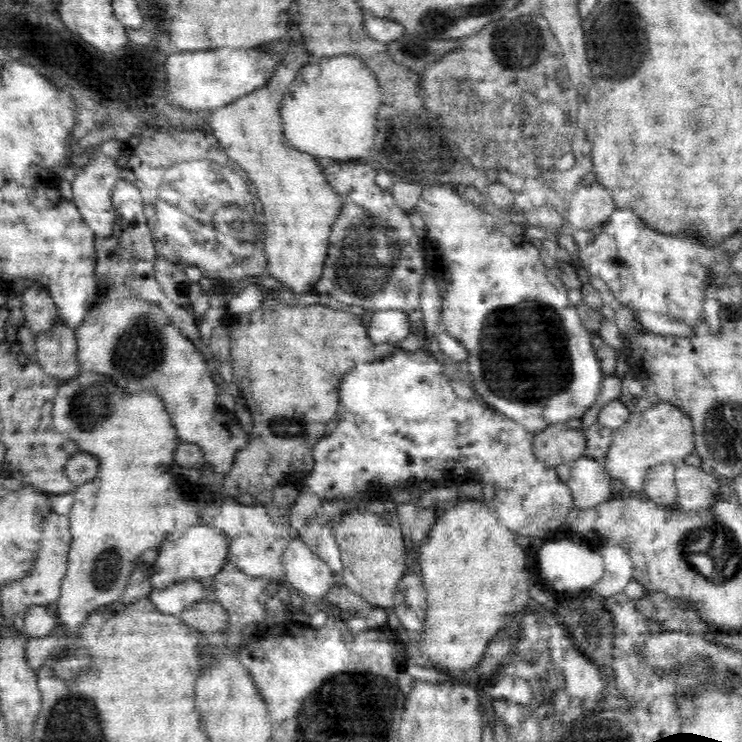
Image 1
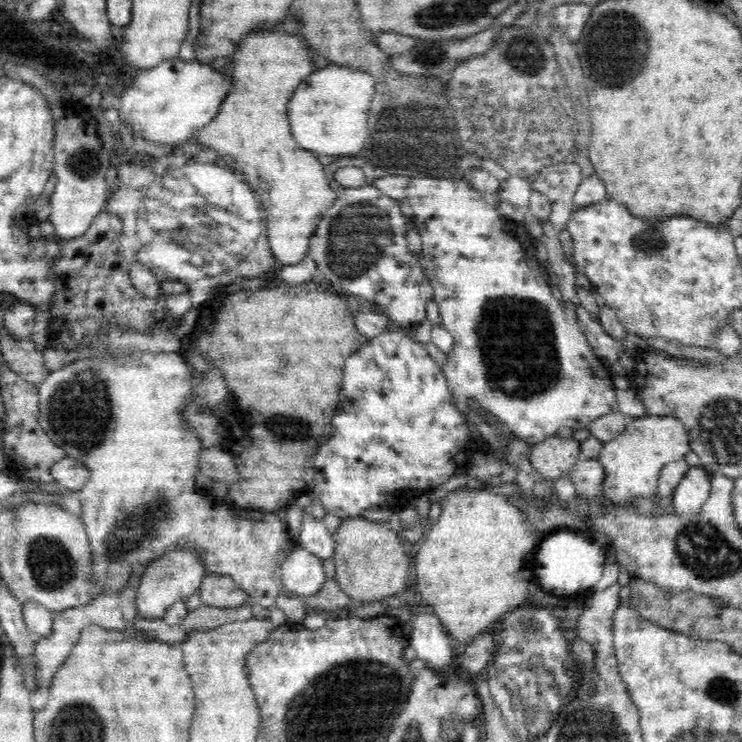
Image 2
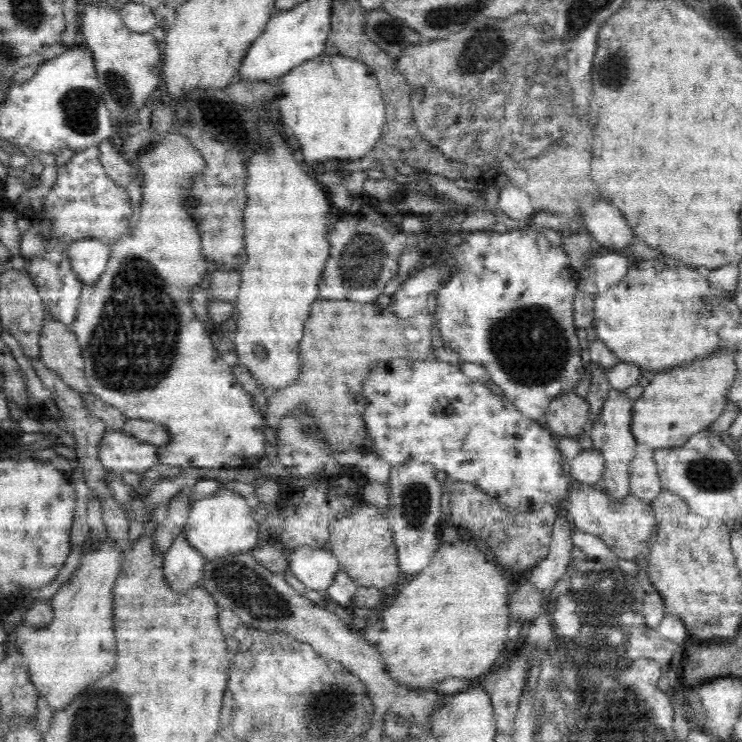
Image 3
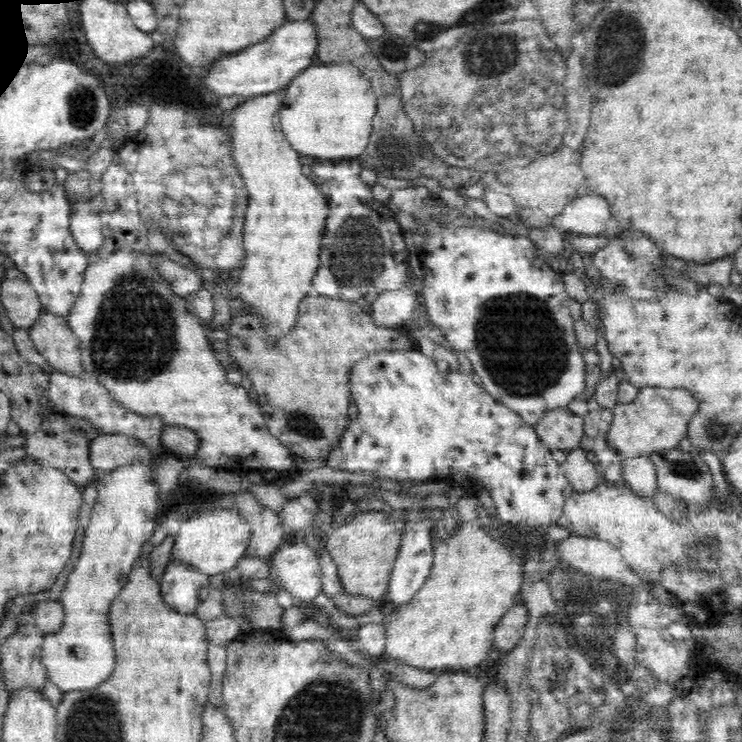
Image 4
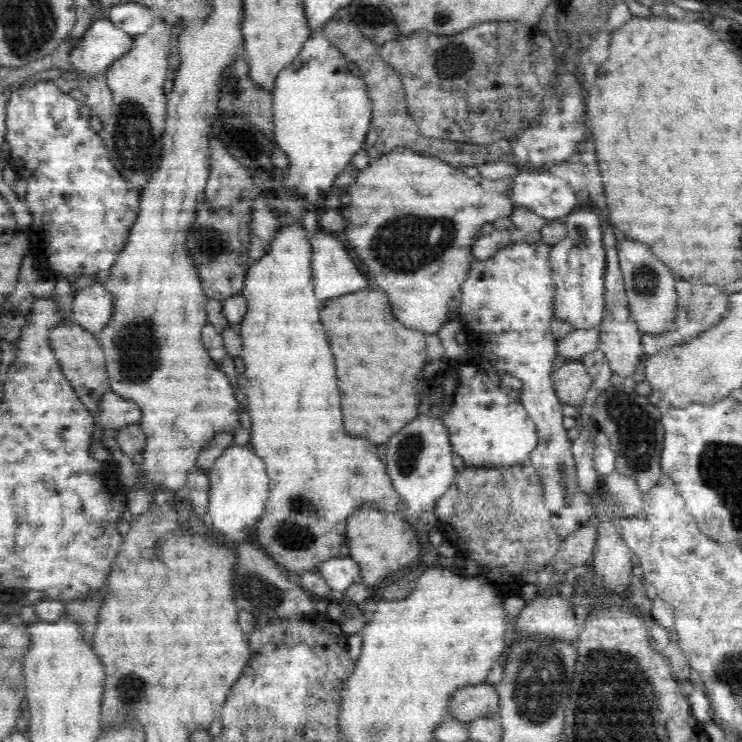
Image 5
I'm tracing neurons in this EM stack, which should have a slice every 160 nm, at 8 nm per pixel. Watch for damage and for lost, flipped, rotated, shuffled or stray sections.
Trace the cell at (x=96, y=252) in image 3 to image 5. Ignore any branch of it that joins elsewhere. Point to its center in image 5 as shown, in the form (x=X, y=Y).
(x=92, y=308)

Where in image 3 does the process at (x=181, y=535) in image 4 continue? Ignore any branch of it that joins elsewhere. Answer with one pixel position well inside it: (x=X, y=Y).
(x=223, y=525)

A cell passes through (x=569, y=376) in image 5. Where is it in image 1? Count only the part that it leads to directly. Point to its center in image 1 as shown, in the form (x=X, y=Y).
(x=557, y=445)

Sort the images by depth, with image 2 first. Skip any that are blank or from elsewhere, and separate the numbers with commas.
2, 1, 4, 3, 5

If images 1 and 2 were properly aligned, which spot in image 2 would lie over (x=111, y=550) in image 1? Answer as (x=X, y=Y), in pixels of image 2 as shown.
(x=116, y=548)

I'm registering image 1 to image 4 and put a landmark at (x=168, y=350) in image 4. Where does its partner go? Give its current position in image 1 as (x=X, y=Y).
(x=174, y=357)

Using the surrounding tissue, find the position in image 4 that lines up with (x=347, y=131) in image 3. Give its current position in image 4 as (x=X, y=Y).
(x=341, y=137)

